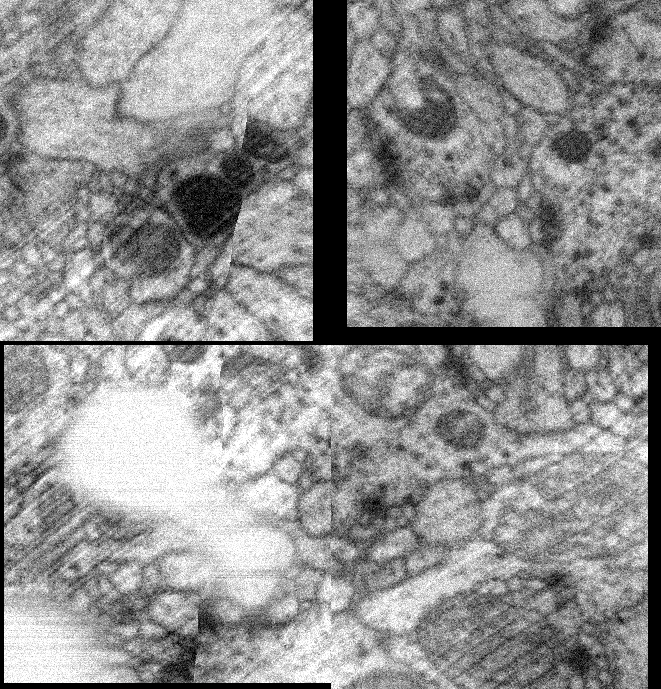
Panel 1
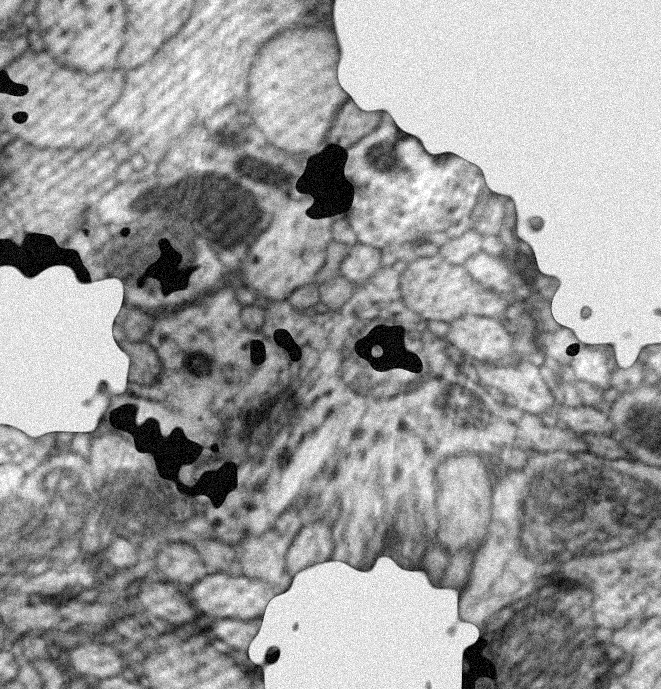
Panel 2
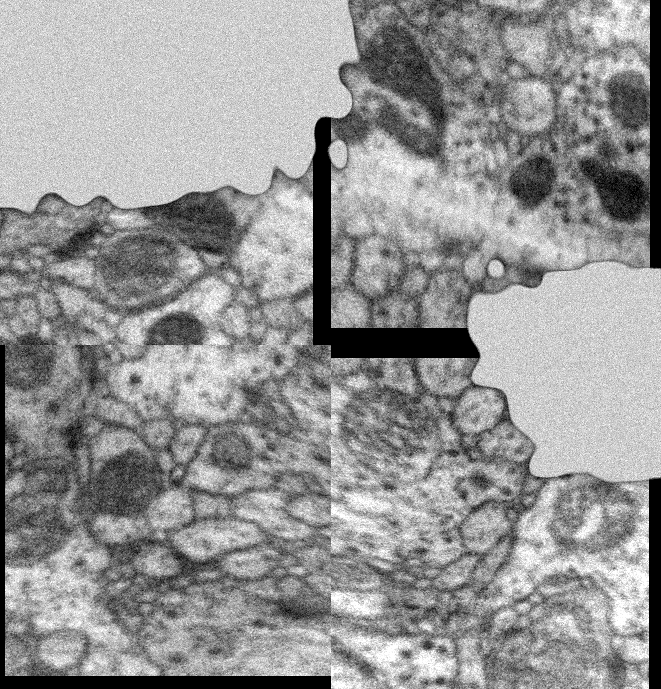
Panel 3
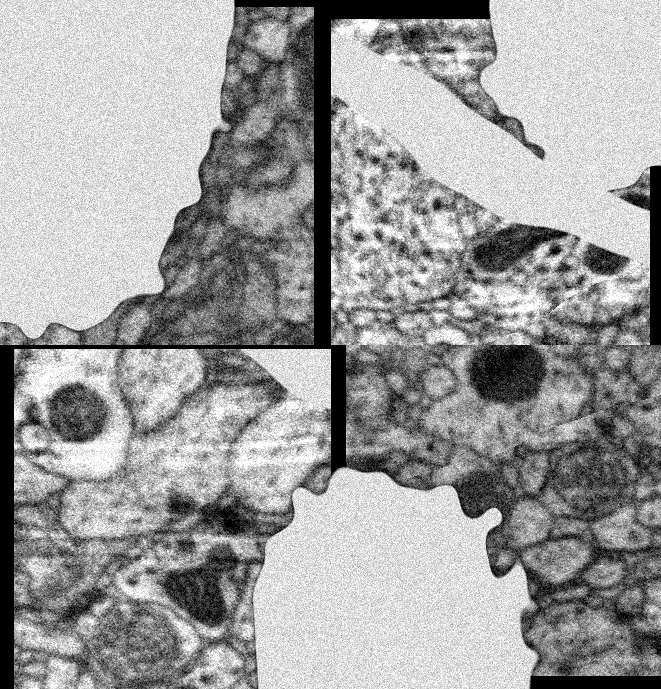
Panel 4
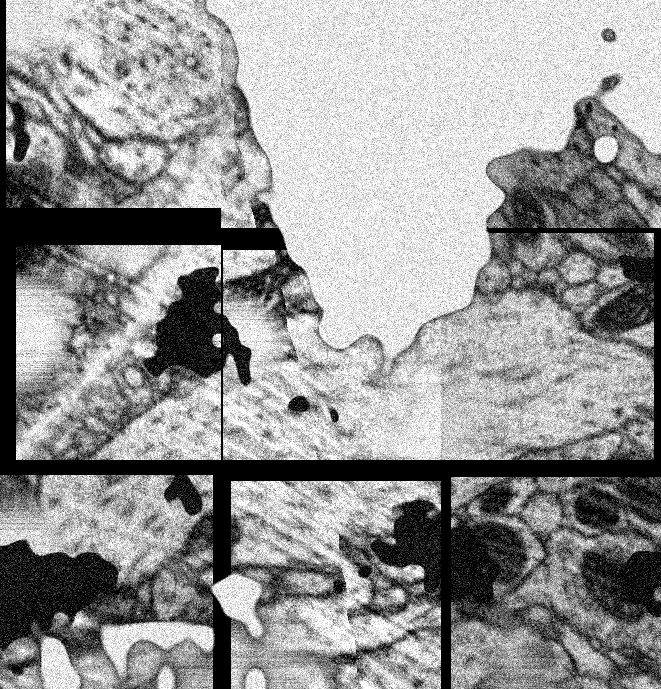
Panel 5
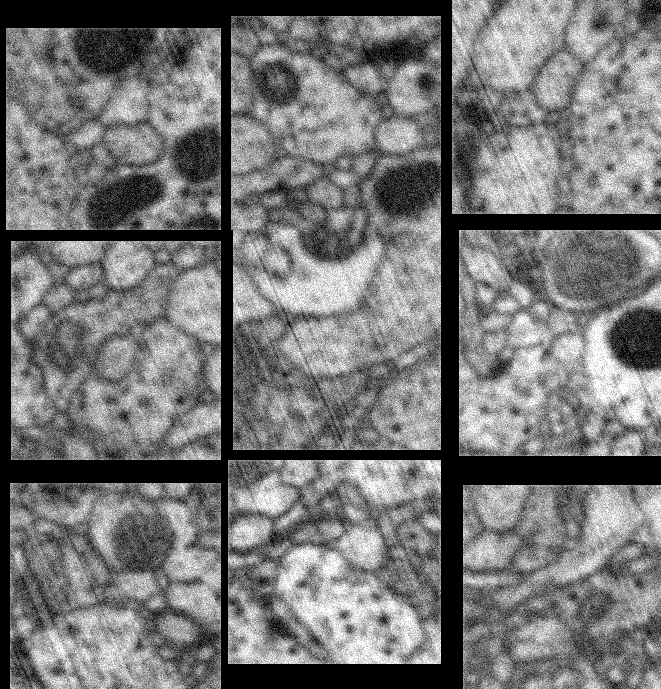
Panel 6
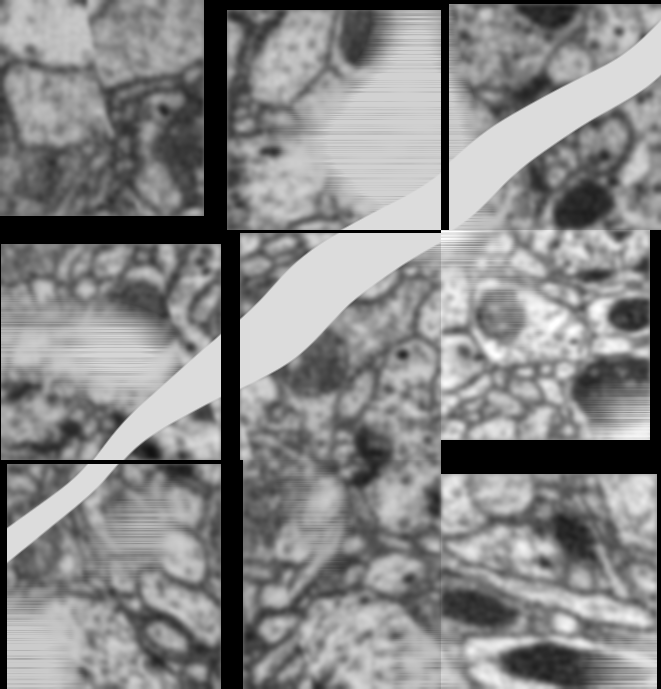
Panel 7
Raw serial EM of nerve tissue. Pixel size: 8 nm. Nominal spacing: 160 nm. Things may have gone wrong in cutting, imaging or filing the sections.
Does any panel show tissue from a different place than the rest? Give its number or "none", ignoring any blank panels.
5

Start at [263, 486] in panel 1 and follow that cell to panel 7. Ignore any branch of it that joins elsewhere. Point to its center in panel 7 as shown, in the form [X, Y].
[287, 542]

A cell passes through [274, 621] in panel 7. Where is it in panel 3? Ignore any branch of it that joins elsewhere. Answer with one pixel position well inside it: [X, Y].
[248, 565]

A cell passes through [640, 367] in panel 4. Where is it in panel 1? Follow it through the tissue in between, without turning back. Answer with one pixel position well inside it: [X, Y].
[380, 260]

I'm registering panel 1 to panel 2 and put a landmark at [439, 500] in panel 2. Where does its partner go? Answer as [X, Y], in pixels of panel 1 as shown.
[429, 504]

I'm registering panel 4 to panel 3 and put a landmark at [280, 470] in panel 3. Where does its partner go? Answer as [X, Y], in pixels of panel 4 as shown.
[633, 484]

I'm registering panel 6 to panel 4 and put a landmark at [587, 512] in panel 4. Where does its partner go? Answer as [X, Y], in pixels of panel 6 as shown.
[234, 472]

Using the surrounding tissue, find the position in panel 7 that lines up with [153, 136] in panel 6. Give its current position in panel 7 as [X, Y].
[611, 129]

